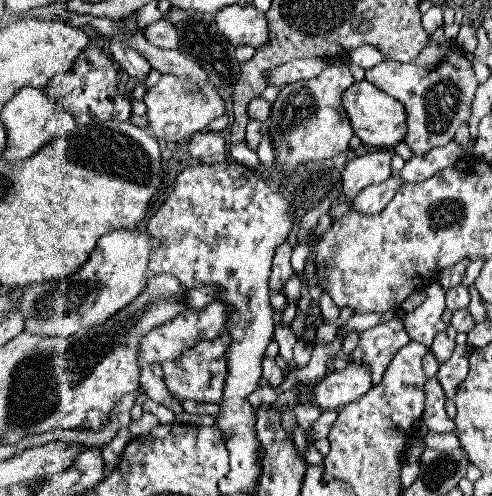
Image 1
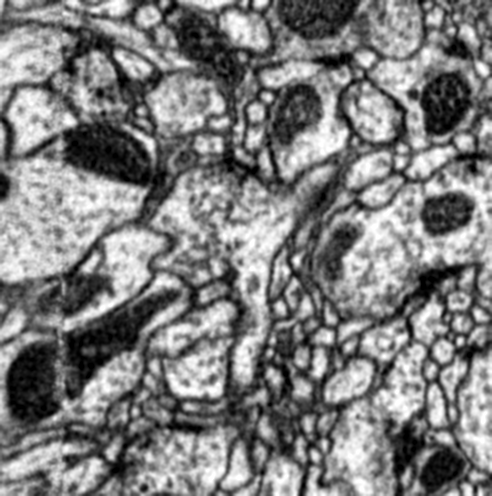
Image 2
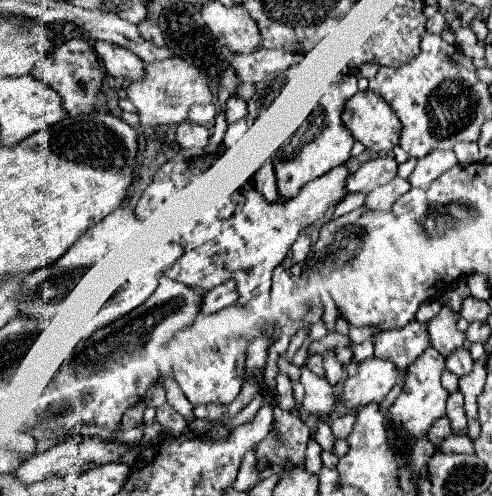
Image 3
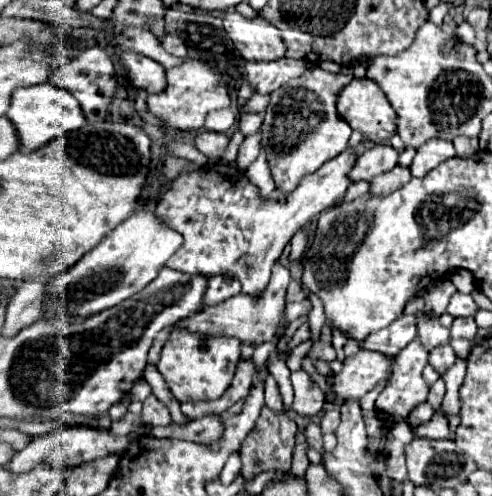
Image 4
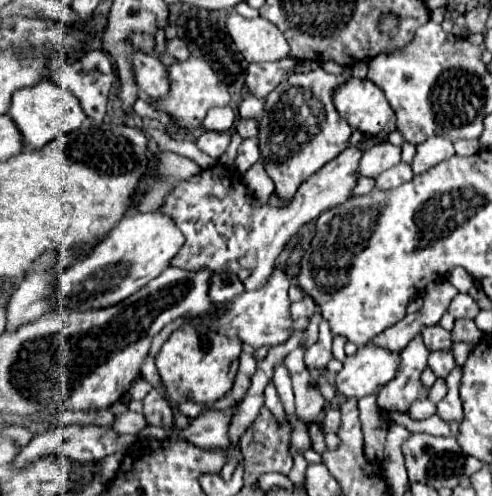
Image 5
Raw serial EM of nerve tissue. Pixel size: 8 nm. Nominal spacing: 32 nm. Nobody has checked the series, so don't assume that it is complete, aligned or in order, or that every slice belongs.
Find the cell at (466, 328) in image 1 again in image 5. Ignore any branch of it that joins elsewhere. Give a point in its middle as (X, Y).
(465, 332)

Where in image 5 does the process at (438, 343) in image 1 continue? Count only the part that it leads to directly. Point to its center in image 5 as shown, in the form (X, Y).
(442, 362)

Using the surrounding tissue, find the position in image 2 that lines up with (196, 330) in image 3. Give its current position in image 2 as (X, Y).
(194, 319)

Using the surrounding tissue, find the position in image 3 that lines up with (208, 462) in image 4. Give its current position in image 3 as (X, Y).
(221, 466)

